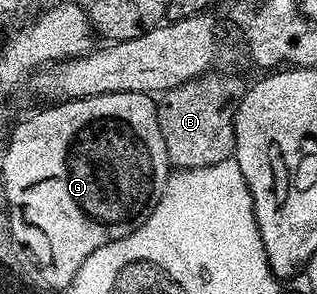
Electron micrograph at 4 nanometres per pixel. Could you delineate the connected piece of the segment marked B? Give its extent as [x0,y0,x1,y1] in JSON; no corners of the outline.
[157,74,247,171]

